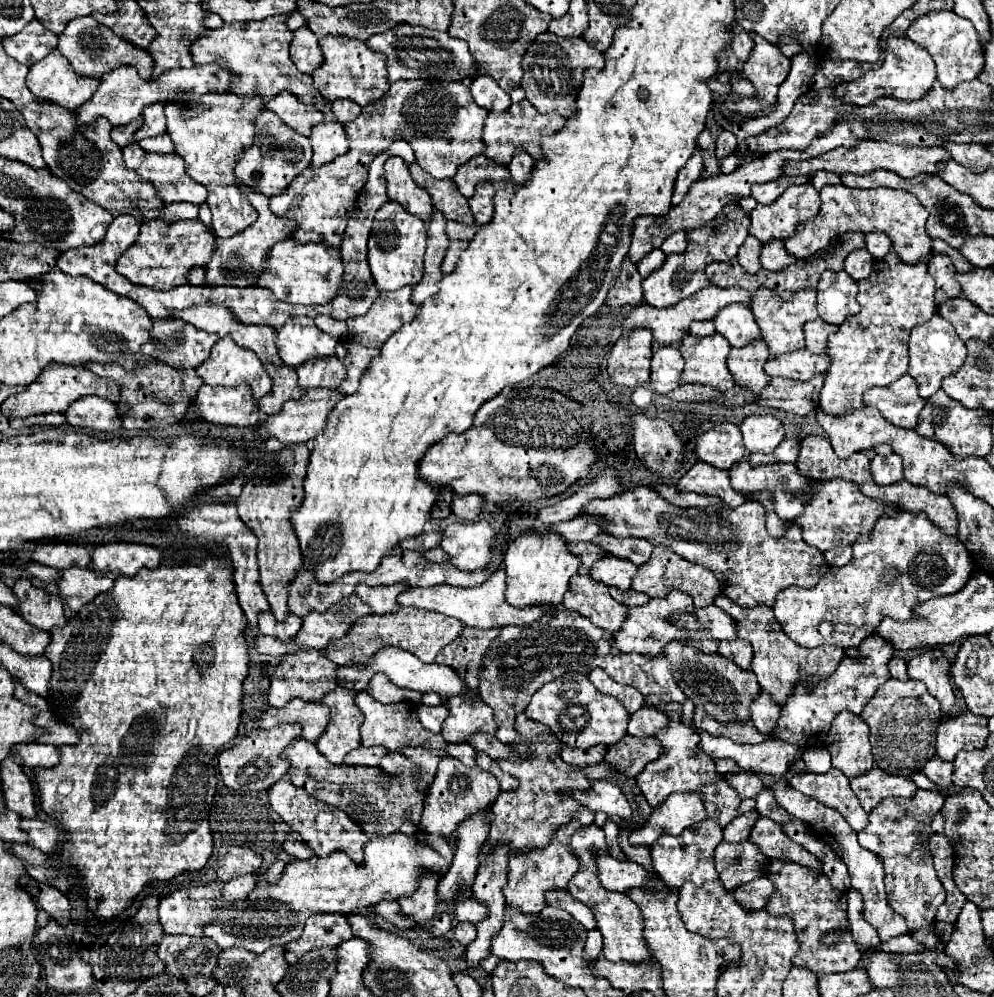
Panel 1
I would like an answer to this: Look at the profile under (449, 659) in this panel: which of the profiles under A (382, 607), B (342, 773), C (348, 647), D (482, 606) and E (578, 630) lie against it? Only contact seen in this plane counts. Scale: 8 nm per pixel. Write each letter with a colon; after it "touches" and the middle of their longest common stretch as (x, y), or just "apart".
A: apart
B: apart
C: touches (449, 643)
D: touches (482, 628)
E: touches (483, 659)

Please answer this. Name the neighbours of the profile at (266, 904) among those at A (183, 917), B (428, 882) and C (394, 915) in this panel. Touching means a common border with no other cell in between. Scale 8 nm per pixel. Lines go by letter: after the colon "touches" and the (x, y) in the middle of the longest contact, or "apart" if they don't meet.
A: touches (230, 905)
B: touches (418, 882)
C: touches (383, 900)

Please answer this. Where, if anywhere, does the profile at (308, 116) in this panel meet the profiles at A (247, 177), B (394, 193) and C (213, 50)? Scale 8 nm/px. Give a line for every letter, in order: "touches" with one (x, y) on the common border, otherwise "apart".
A: touches (286, 124)
B: apart
C: touches (298, 99)

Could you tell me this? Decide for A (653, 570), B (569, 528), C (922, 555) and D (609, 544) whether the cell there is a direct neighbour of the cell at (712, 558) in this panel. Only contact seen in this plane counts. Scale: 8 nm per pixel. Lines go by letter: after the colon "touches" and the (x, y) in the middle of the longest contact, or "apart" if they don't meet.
A: touches (692, 562)
B: touches (594, 519)
C: touches (800, 586)
D: touches (628, 537)

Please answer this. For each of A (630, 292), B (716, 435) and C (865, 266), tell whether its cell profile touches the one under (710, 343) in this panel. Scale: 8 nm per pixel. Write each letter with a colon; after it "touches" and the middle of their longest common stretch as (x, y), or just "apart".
A: apart
B: apart
C: apart

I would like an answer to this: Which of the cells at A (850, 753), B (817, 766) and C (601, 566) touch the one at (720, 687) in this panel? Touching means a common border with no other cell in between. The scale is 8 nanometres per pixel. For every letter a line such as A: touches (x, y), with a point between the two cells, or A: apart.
A: apart
B: apart
C: apart

